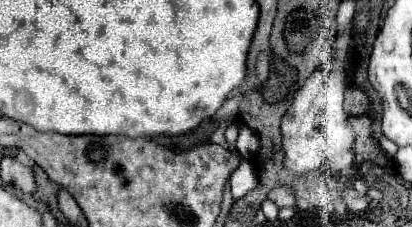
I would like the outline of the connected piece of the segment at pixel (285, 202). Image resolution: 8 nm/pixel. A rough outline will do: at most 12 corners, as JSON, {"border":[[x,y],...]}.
{"border":[[278,185],[268,193],[278,207],[292,207],[296,195],[292,189]]}

